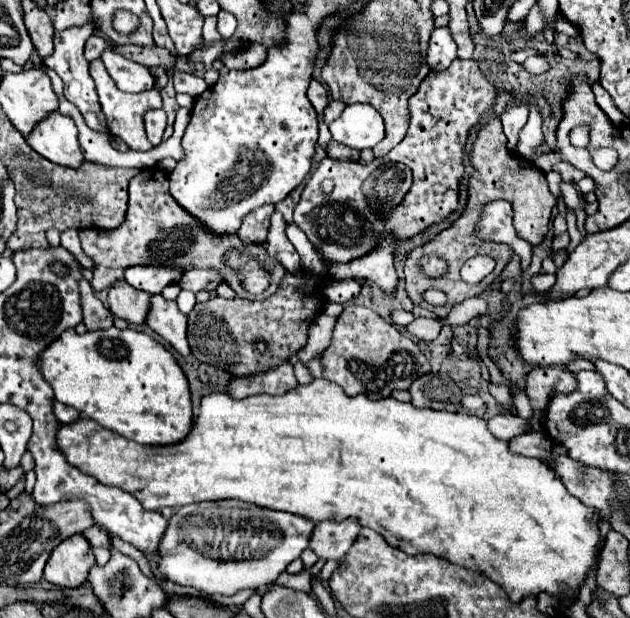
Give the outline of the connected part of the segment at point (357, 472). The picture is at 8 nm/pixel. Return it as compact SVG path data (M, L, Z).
M315 379L309 385L299 385L299 387L287 391L283 395L277 395L277 397L273 397L273 395L253 395L253 397L245 397L245 399L235 401L225 393L205 395L201 399L201 413L199 413L197 421L193 423L189 435L183 441L175 443L175 445L157 445L157 447L139 445L135 441L129 441L125 437L101 427L93 419L83 419L83 417L79 417L75 423L69 423L69 425L59 423L55 439L57 439L57 449L65 455L65 459L71 465L75 465L77 469L81 469L87 475L93 475L101 483L115 485L115 487L121 487L121 489L129 491L131 495L135 495L139 499L139 503L145 509L159 511L163 507L183 507L183 505L201 503L201 501L241 499L241 501L247 501L247 503L255 503L257 507L303 515L307 519L313 519L315 523L325 521L325 519L357 517L363 527L371 527L377 533L385 531L387 535L395 535L397 539L403 539L403 551L405 553L427 551L427 553L441 555L441 557L449 559L451 563L483 571L489 579L493 579L495 583L499 583L507 591L511 601L521 601L525 595L537 597L541 591L563 597L563 591L561 591L559 583L563 581L565 585L569 585L573 589L581 587L583 581L585 581L587 571L595 565L595 557L597 557L599 529L597 529L595 511L591 507L583 505L573 495L569 495L565 491L561 479L543 461L513 455L507 447L507 441L499 441L487 429L485 419L479 419L471 413L461 413L461 411L447 413L447 411L433 411L433 409L417 409L411 403L401 403L393 397L387 397L387 399L381 399L381 401L371 401L365 395L347 397L337 383L331 383L327 379Z

